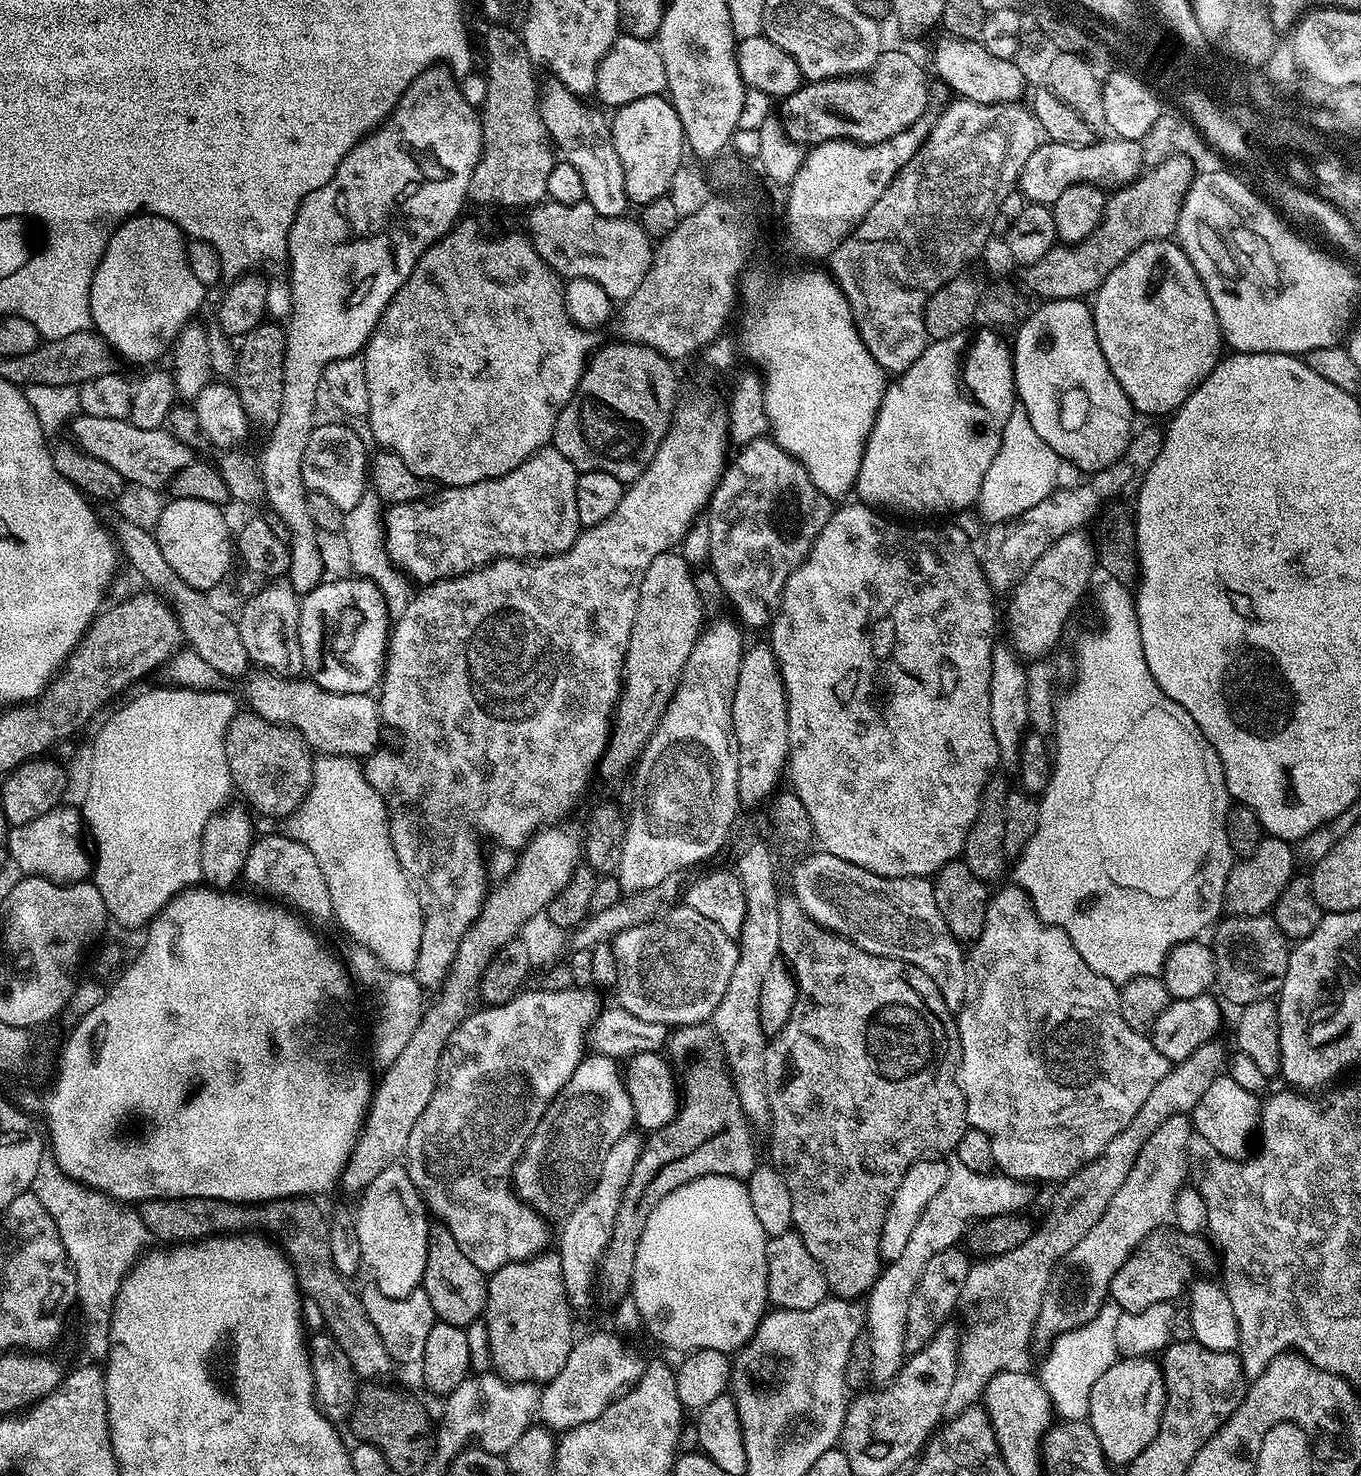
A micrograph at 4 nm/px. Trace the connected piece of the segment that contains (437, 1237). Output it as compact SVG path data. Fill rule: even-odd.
M439 1222L428 1225L428 1249L422 1287L441 1324L465 1329L469 1324L477 1323L488 1307L488 1276L478 1266L474 1266L466 1254L462 1254L462 1246L454 1242L454 1234L450 1234L448 1227Z

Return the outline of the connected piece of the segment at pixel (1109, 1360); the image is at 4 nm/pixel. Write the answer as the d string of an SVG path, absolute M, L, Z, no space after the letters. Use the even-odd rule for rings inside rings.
M1112 1306L1101 1308L1100 1313L1088 1324L1064 1332L1051 1341L1048 1357L1038 1371L1038 1379L1046 1394L1050 1394L1050 1402L1055 1415L1061 1421L1087 1421L1090 1410L1090 1390L1106 1370L1115 1364L1118 1353L1114 1346L1114 1326L1116 1325L1117 1309Z

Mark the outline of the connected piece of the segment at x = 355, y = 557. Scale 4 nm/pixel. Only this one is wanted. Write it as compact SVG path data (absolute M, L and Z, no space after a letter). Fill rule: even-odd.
M366 490L353 510L344 513L341 533L345 536L351 553L352 571L361 579L370 580L378 585L386 602L389 619L402 616L412 597L411 583L400 572L384 551L384 527L382 501L376 492ZM381 507L381 508L380 508Z

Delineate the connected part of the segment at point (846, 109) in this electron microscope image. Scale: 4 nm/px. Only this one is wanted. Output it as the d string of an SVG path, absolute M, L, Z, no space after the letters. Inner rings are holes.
M884 50L866 75L836 76L833 80L805 83L782 100L778 116L784 135L801 146L815 146L827 140L877 144L921 123L927 104L928 80L919 62L908 52Z

